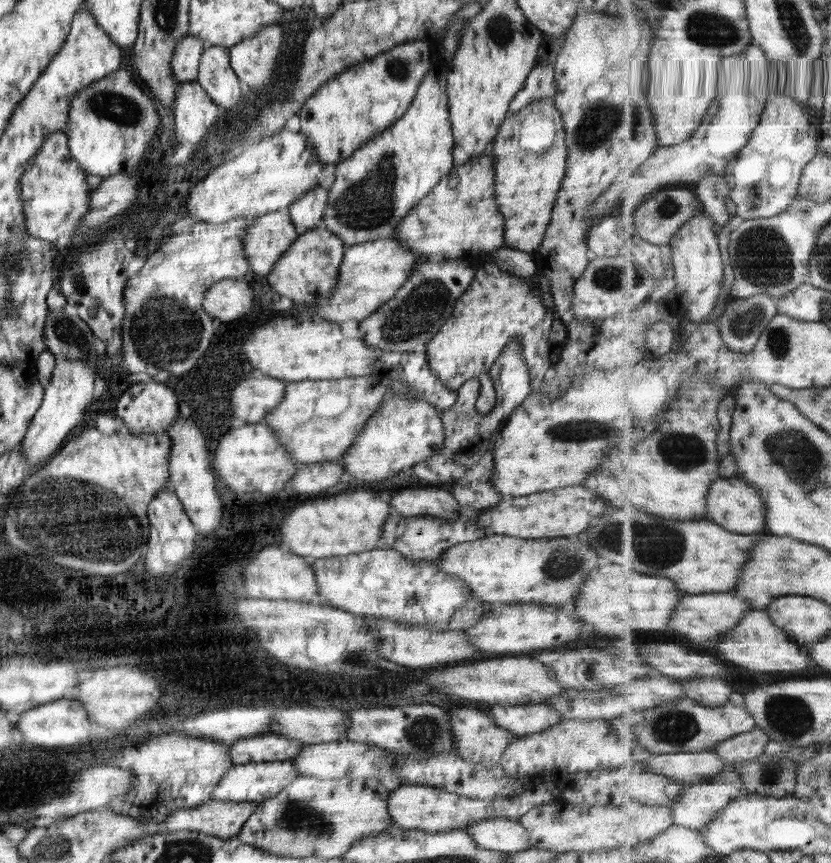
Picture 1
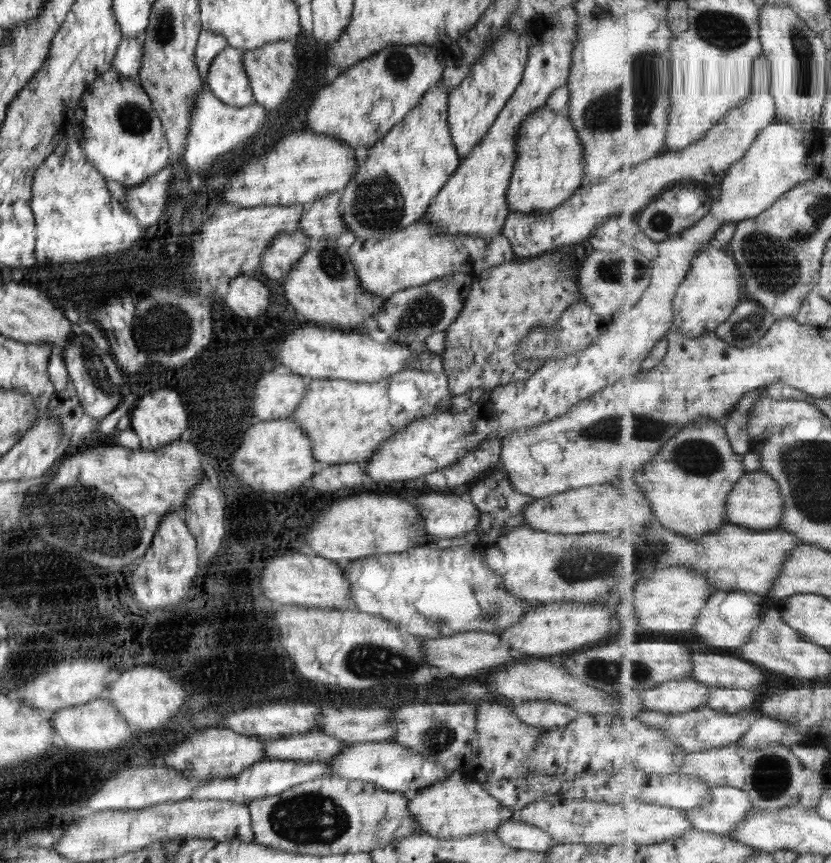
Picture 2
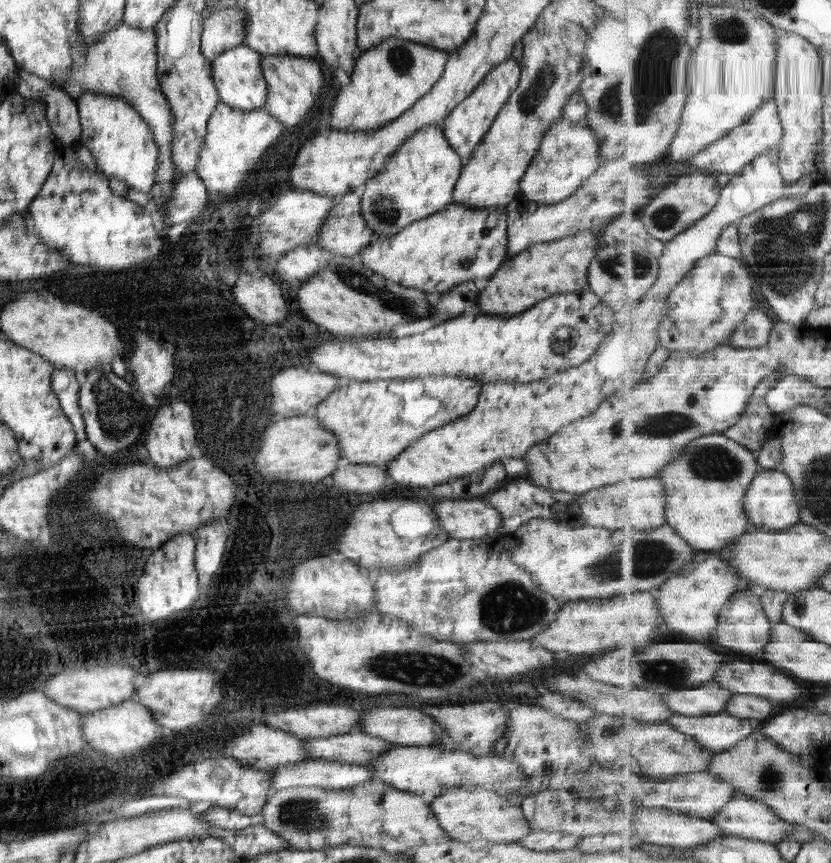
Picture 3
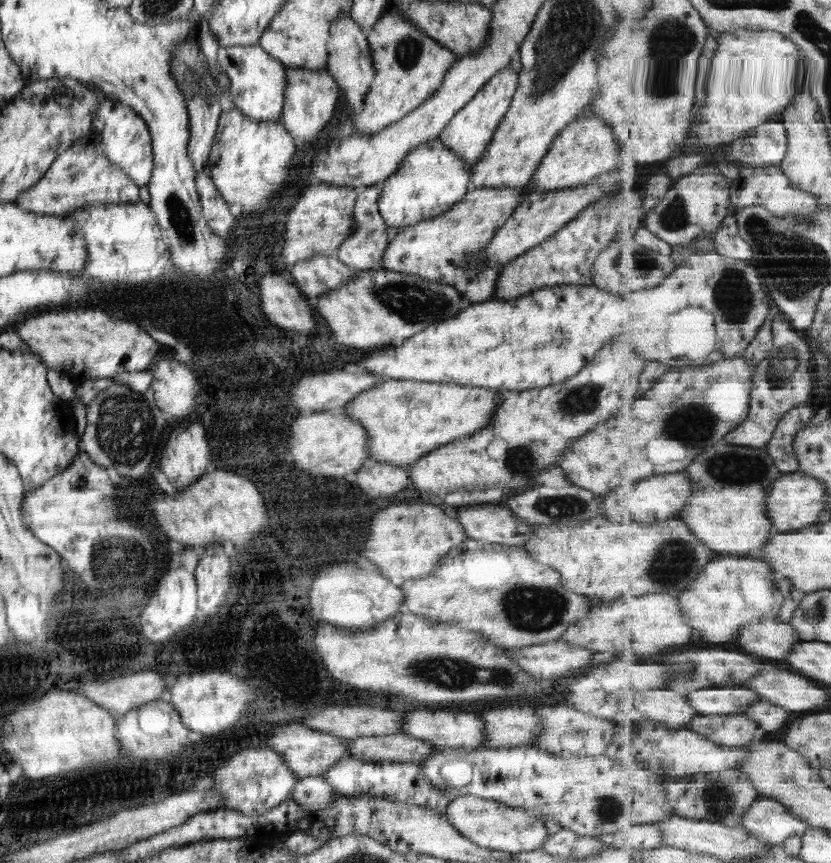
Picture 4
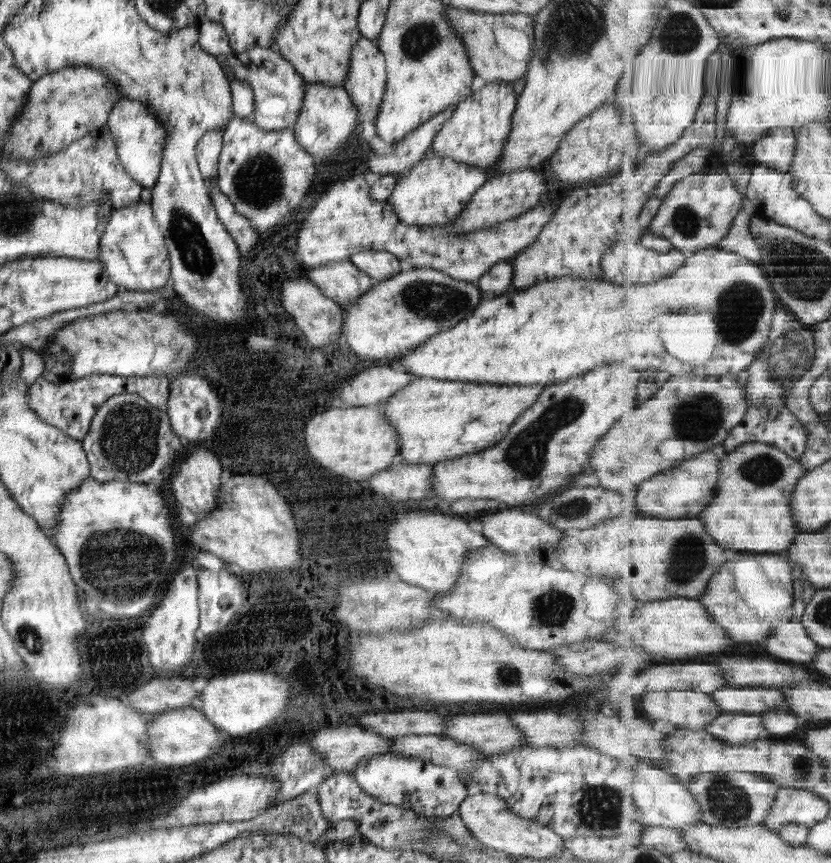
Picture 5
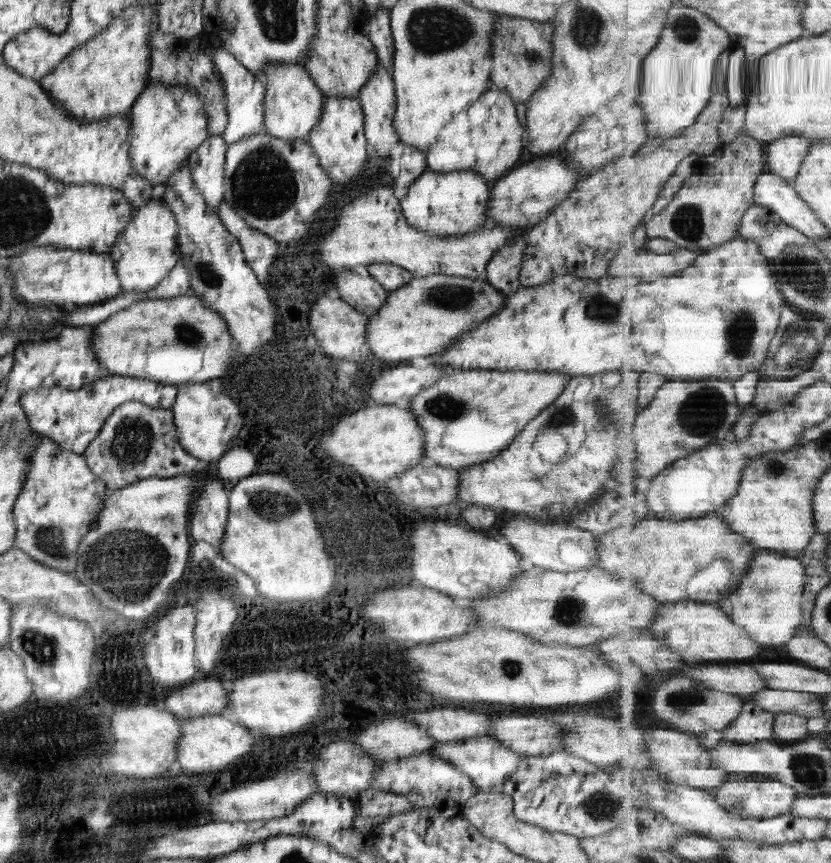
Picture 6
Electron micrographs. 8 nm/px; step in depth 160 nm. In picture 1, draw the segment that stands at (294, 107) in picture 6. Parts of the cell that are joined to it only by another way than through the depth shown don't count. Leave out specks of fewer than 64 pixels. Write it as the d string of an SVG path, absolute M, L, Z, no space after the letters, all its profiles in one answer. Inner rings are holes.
M205 46L199 57L196 81L222 110L235 108L241 100L244 85L232 71L225 47Z

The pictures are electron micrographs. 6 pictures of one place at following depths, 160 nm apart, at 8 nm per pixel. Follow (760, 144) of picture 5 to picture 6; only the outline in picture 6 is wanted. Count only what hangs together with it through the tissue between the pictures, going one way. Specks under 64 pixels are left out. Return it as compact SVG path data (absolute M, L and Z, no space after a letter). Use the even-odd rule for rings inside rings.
M803 136L784 137L766 144L769 171L793 181L799 177L813 141Z

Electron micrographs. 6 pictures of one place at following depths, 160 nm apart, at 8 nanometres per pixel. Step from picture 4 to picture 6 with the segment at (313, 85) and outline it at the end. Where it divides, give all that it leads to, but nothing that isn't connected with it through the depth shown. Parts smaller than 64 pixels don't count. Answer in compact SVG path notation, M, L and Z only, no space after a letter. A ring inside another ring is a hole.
M324 97L321 117L317 125L307 135L306 143L313 149L318 163L325 175L337 184L355 181L365 170L367 164L366 140L363 132L363 114L357 98Z

